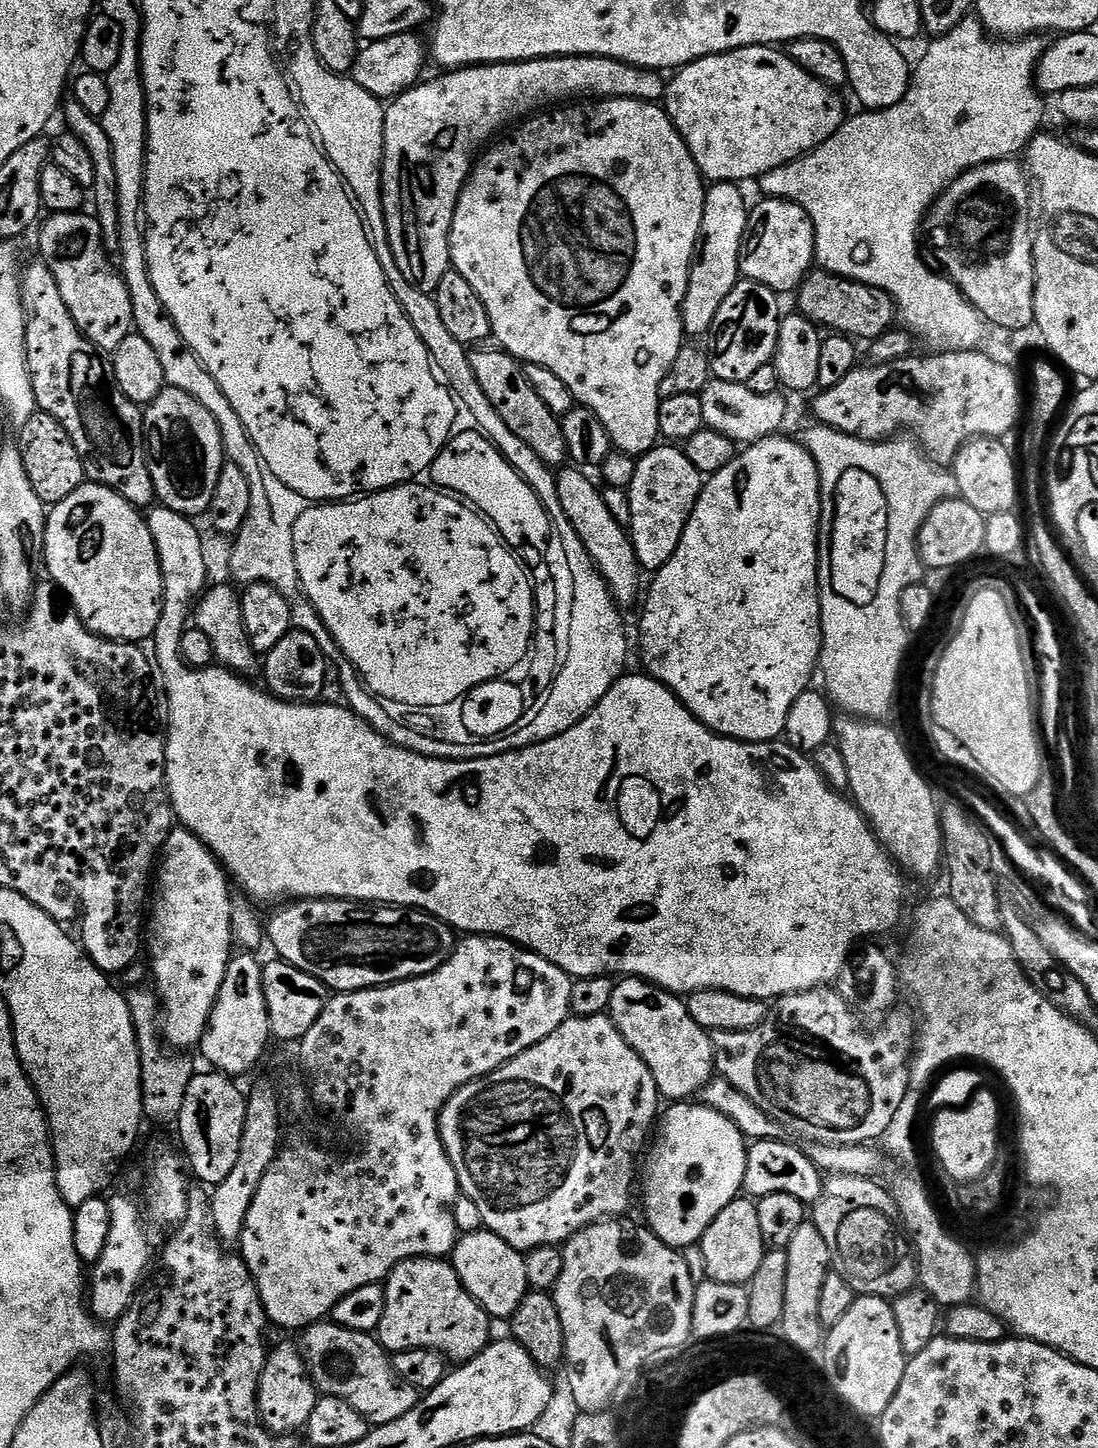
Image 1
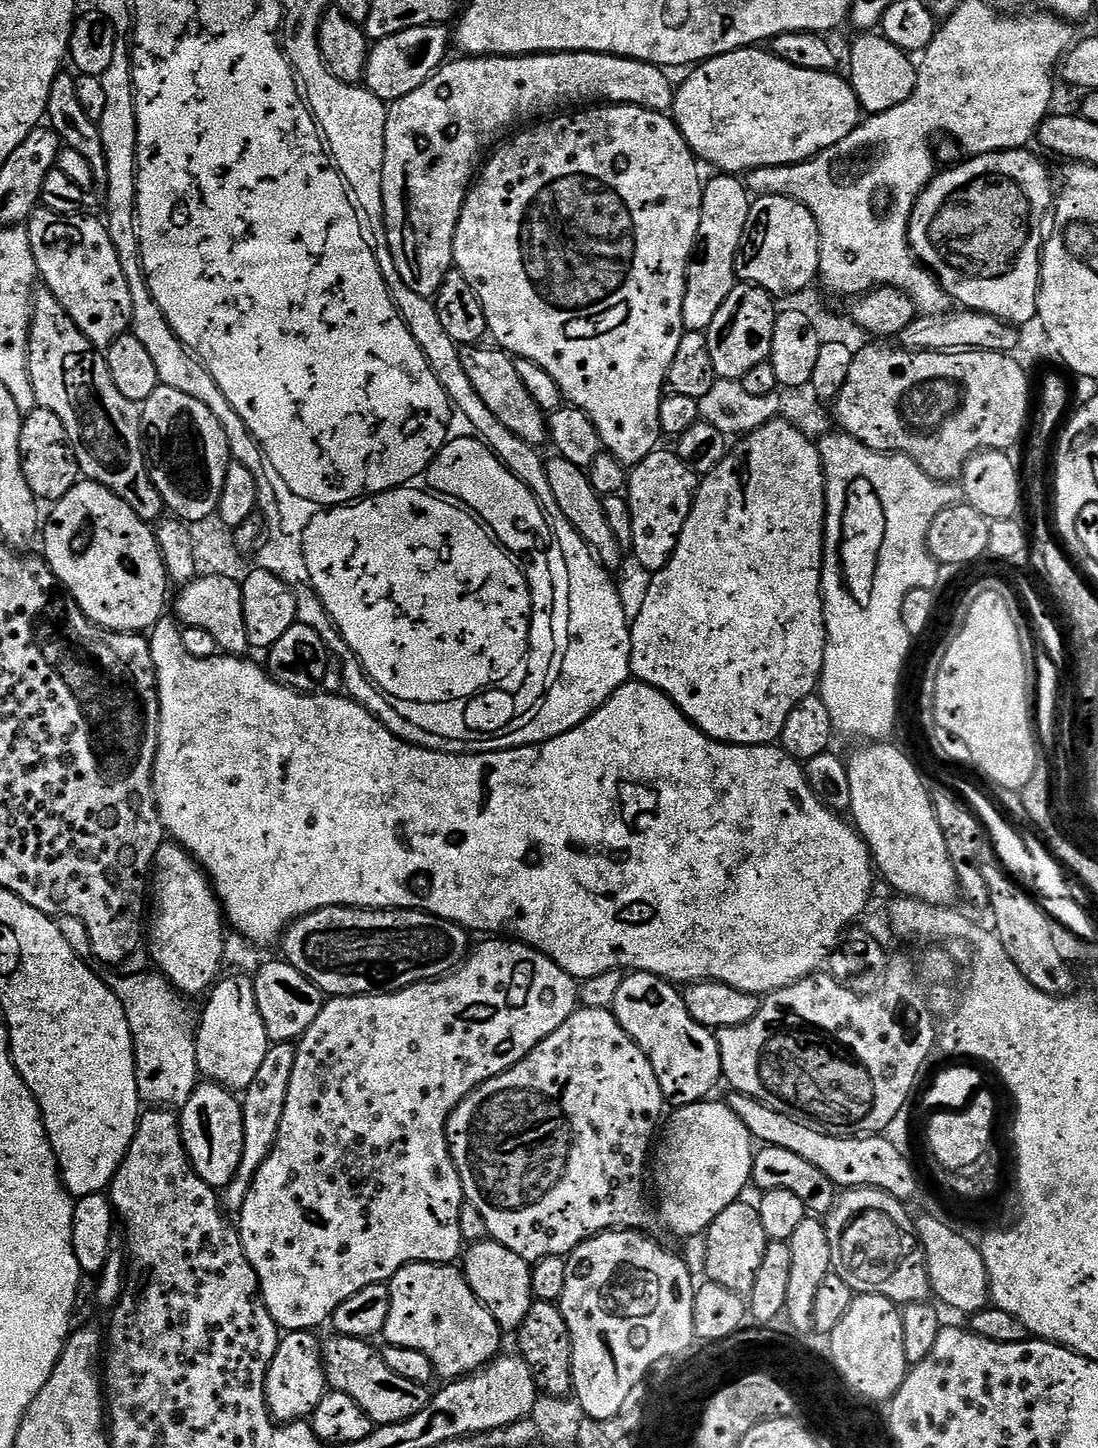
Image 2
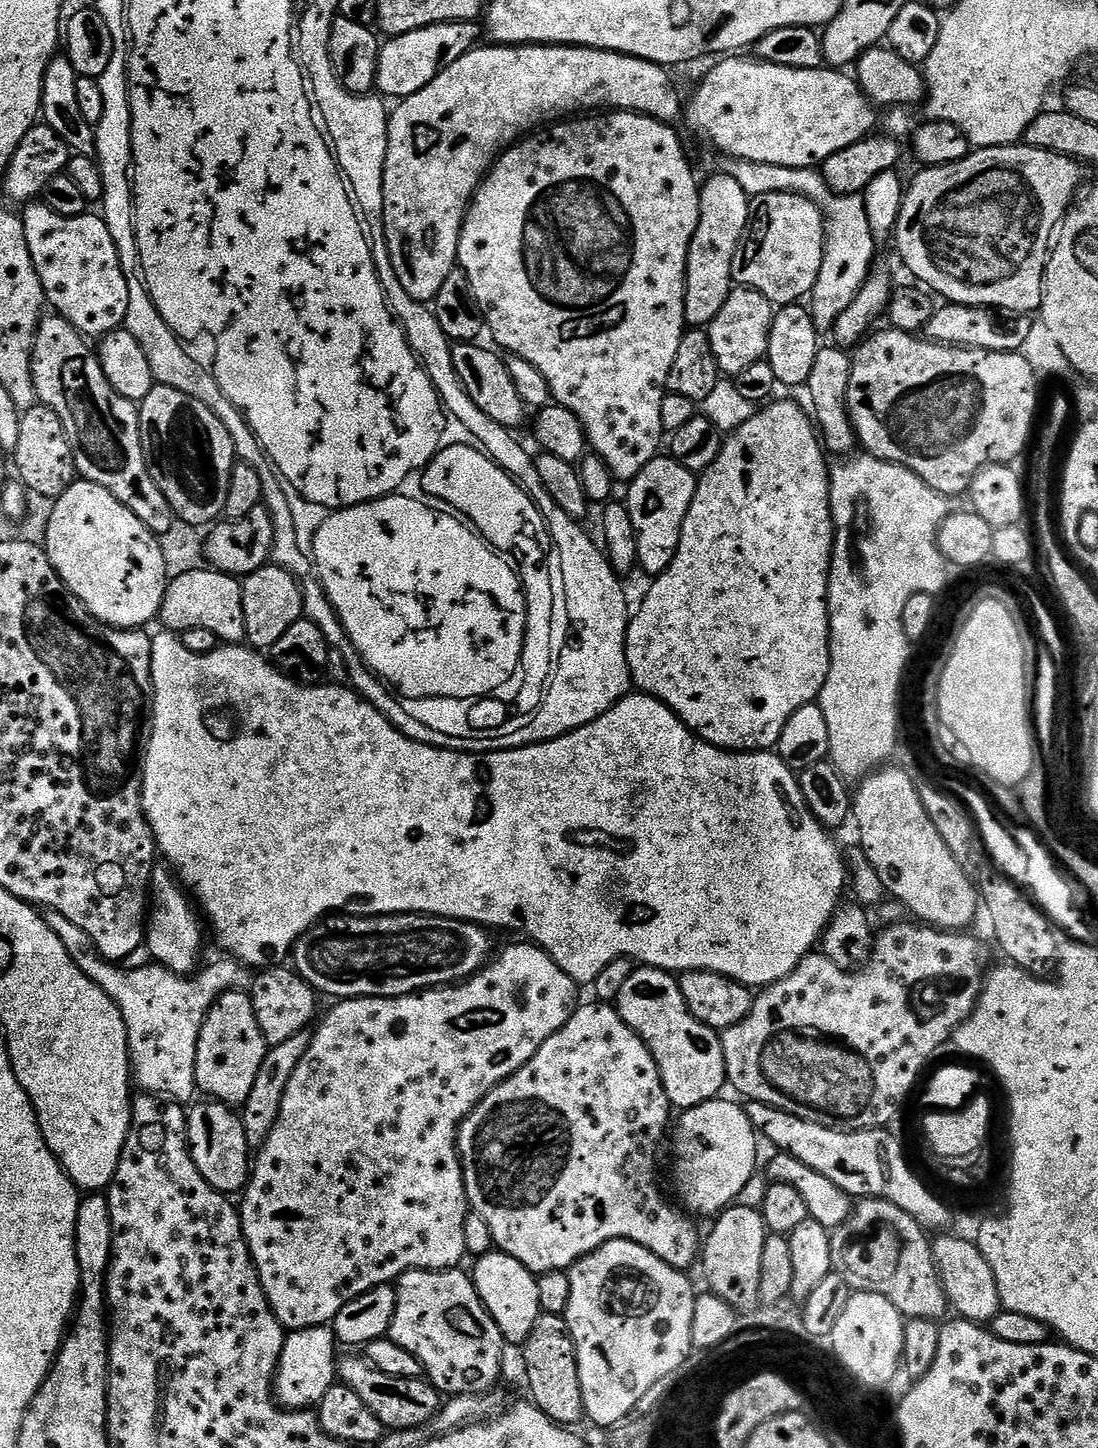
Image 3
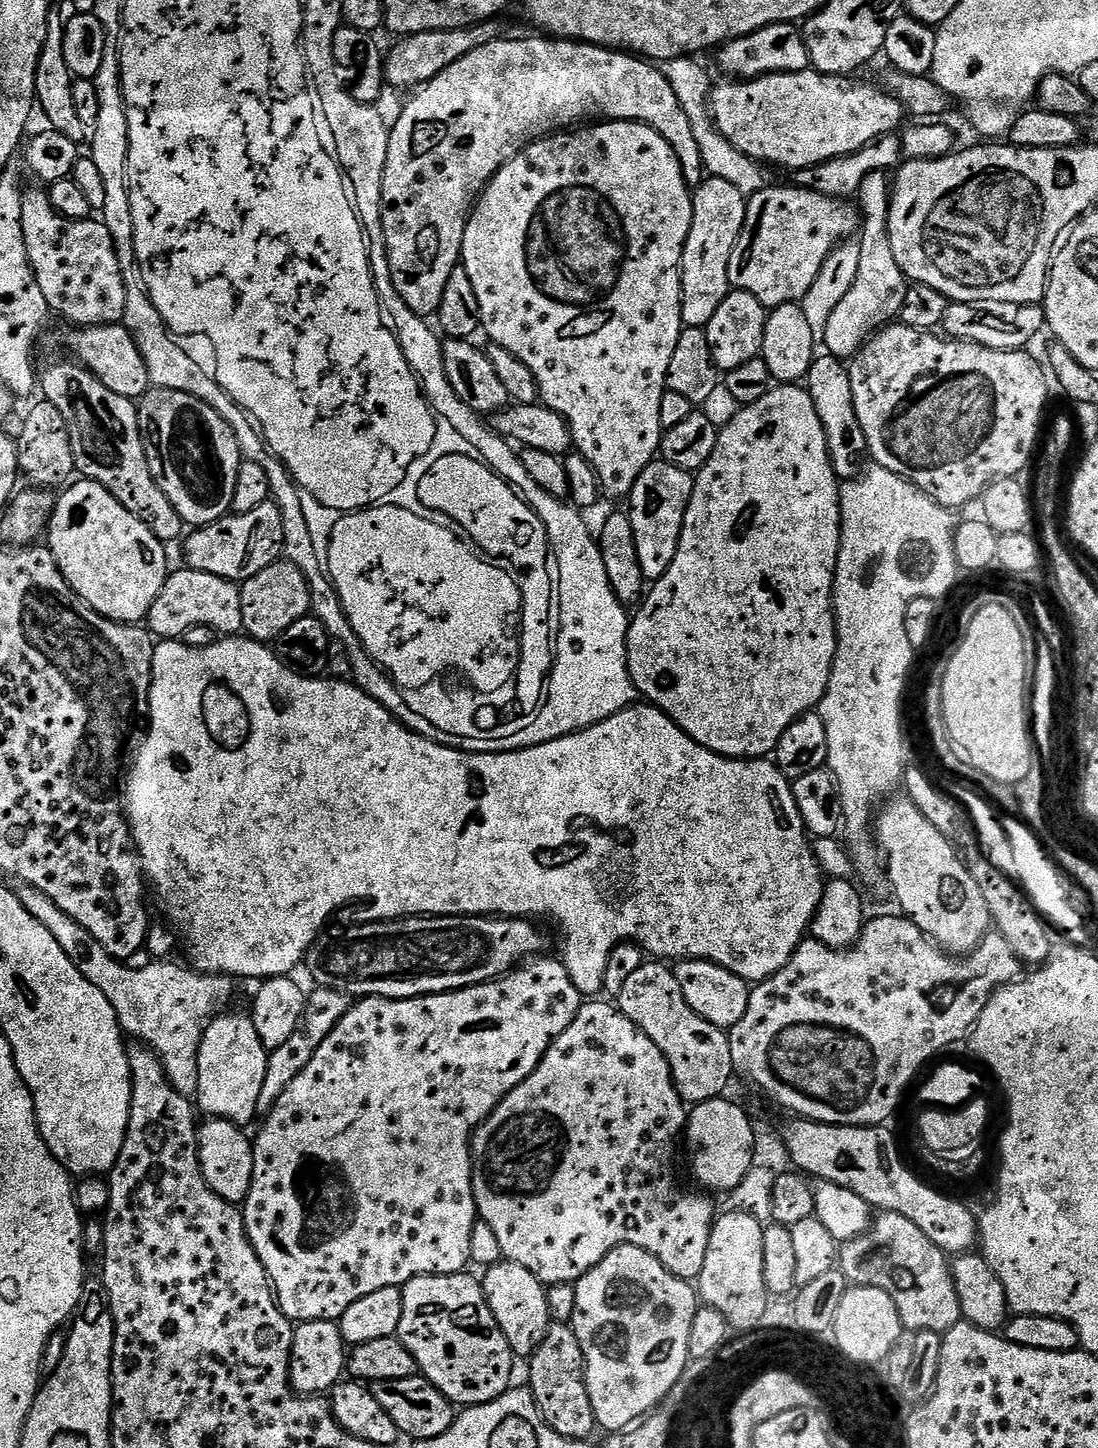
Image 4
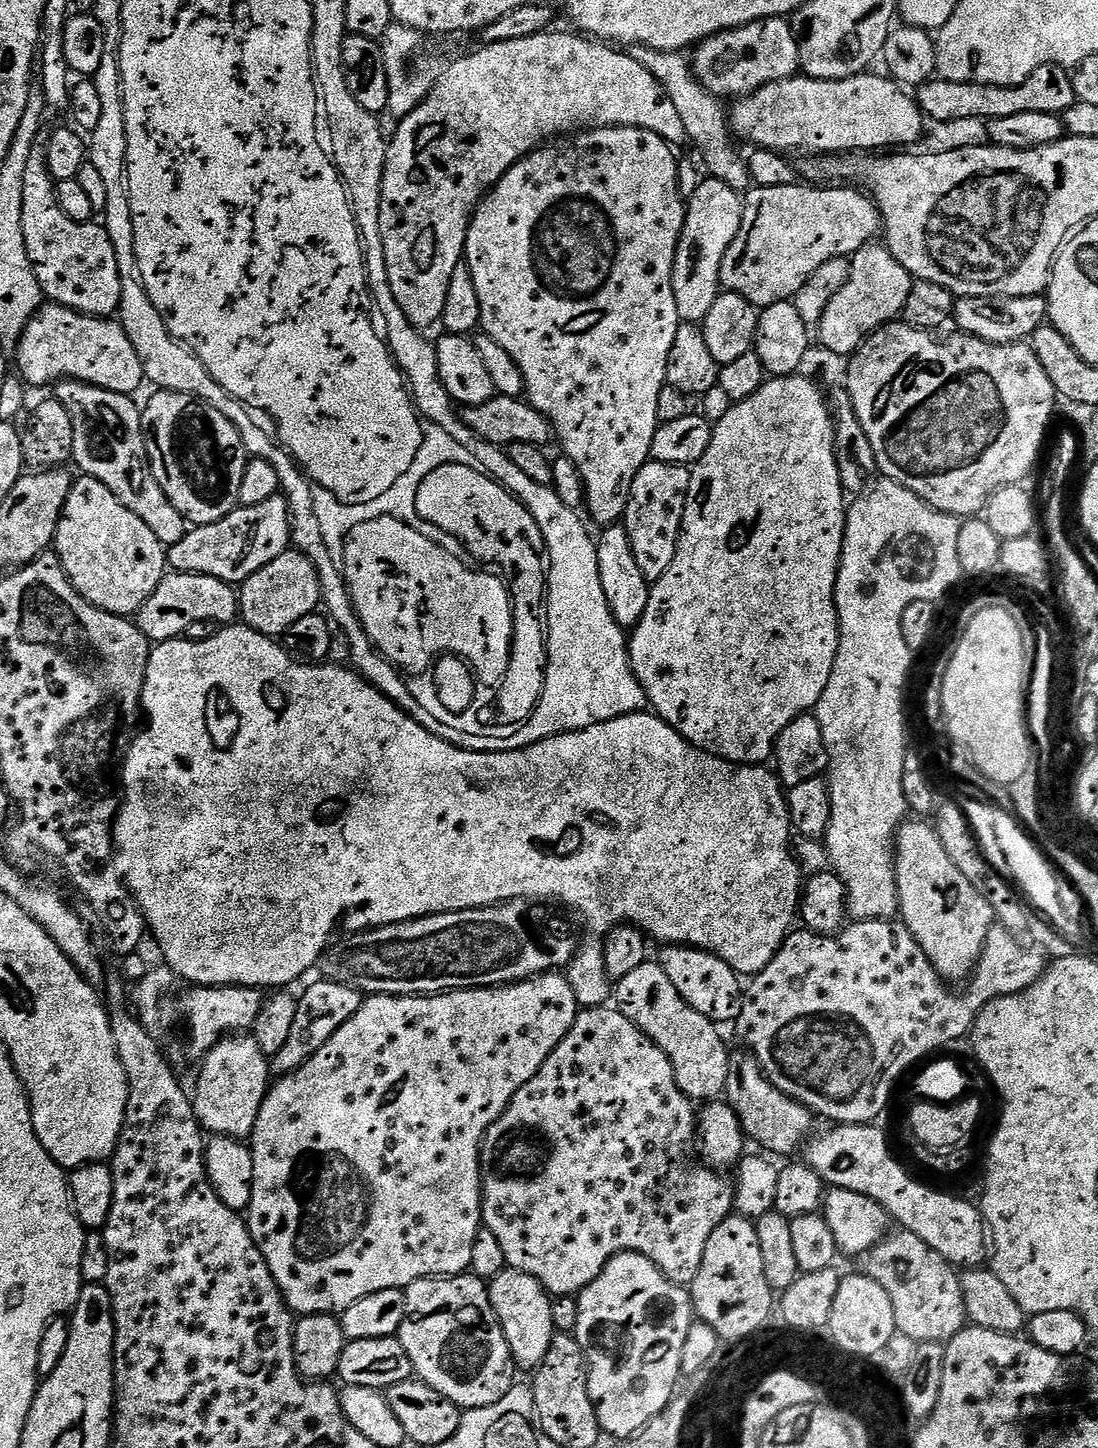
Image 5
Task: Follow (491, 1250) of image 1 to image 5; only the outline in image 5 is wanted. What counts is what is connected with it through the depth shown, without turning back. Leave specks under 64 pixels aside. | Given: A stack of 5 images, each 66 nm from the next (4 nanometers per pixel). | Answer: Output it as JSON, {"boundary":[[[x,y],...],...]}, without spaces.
{"boundary":[[[508,1268],[490,1281],[488,1297],[506,1334],[513,1365],[517,1369],[535,1370],[542,1358],[546,1358],[546,1350],[550,1350],[554,1335],[550,1318],[552,1300],[549,1293],[545,1292],[544,1287],[530,1274],[519,1272],[516,1268]]]}

